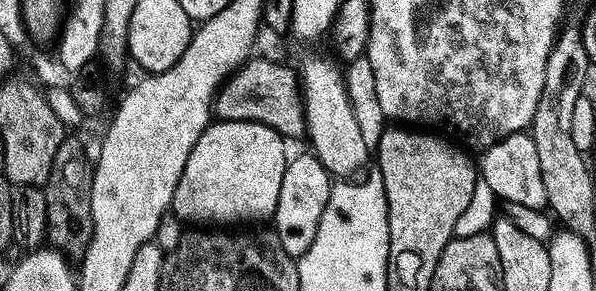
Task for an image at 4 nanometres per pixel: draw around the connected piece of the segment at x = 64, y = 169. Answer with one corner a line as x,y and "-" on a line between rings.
67,137
56,153
46,186
48,200
48,228
46,237
53,249
61,252
67,260
82,260
90,250
94,239
94,217
92,216
92,188
94,187
94,166
92,158
86,155
86,150
74,139

